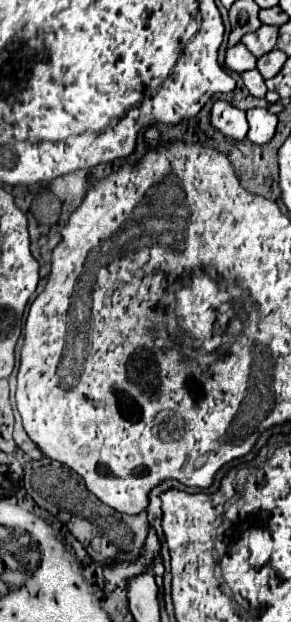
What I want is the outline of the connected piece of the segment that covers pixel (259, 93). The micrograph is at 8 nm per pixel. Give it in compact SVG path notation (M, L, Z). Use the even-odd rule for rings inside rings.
M246 70L246 72L242 72L242 80L244 80L244 86L250 90L252 96L264 98L266 84L264 84L264 78L260 76L258 70Z

